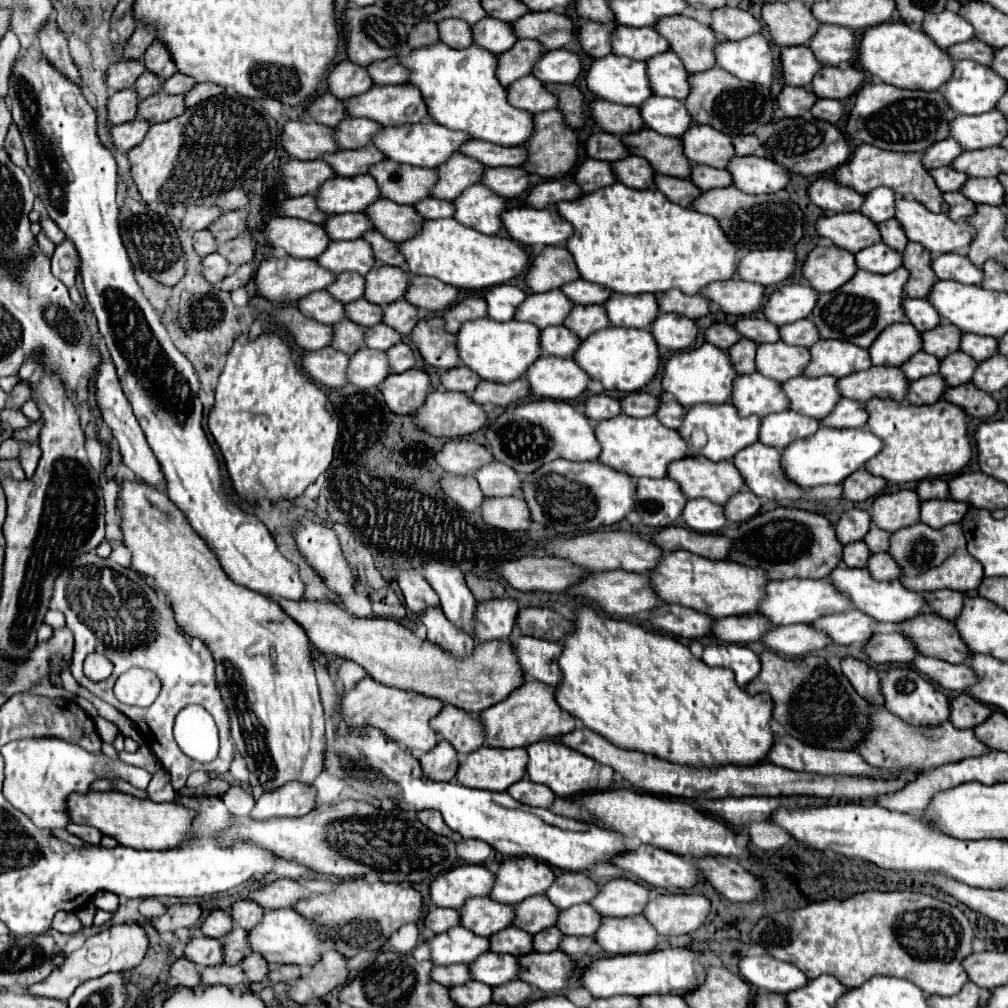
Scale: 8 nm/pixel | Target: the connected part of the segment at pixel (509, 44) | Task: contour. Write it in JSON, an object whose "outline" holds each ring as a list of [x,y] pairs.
{"outline":[[[488,17],[476,23],[476,27],[472,27],[472,33],[474,33],[474,43],[492,51],[494,55],[500,55],[512,49],[514,43],[518,41],[512,23],[504,23],[494,17]]]}

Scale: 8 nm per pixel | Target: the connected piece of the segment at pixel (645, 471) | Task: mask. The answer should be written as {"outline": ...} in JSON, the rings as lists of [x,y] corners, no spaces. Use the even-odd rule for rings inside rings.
{"outline":[[[618,415],[616,419],[606,419],[604,423],[596,425],[596,437],[600,439],[602,453],[600,461],[616,471],[624,471],[636,479],[650,477],[650,479],[664,479],[668,473],[668,465],[672,461],[684,459],[690,453],[688,443],[684,437],[674,429],[664,427],[656,417],[634,419],[628,415]]]}

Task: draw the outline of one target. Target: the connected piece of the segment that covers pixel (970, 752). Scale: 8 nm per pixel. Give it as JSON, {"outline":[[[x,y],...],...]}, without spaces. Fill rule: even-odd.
{"outline":[[[870,707],[870,727],[864,737],[856,743],[854,751],[862,759],[880,769],[900,769],[900,767],[920,767],[920,771],[942,767],[946,763],[956,763],[968,757],[976,757],[988,751],[980,741],[974,739],[972,729],[956,729],[950,721],[940,723],[938,727],[930,725],[910,725],[900,717],[892,715],[886,707]]]}

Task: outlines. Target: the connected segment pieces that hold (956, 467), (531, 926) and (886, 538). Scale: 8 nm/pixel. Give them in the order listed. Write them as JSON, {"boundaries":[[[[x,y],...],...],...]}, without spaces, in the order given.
{"boundaries":[[[[870,399],[866,407],[870,411],[868,429],[884,441],[882,453],[876,455],[866,465],[866,469],[872,471],[872,475],[884,477],[886,481],[892,481],[892,483],[922,481],[922,479],[934,479],[934,477],[960,473],[966,467],[966,463],[972,459],[972,443],[968,437],[968,415],[964,409],[956,407],[954,403],[940,399],[940,403],[916,407],[912,403],[892,403],[890,399]]],[[[536,895],[536,899],[524,899],[524,903],[516,905],[516,923],[514,927],[520,927],[532,935],[554,927],[558,921],[560,909],[550,903],[548,897]]],[[[874,525],[872,531],[864,537],[864,541],[868,543],[868,547],[870,547],[874,553],[882,553],[882,551],[888,551],[888,549],[890,549],[890,537],[892,537],[892,533],[882,531],[882,529],[878,529],[878,527]]]]}

